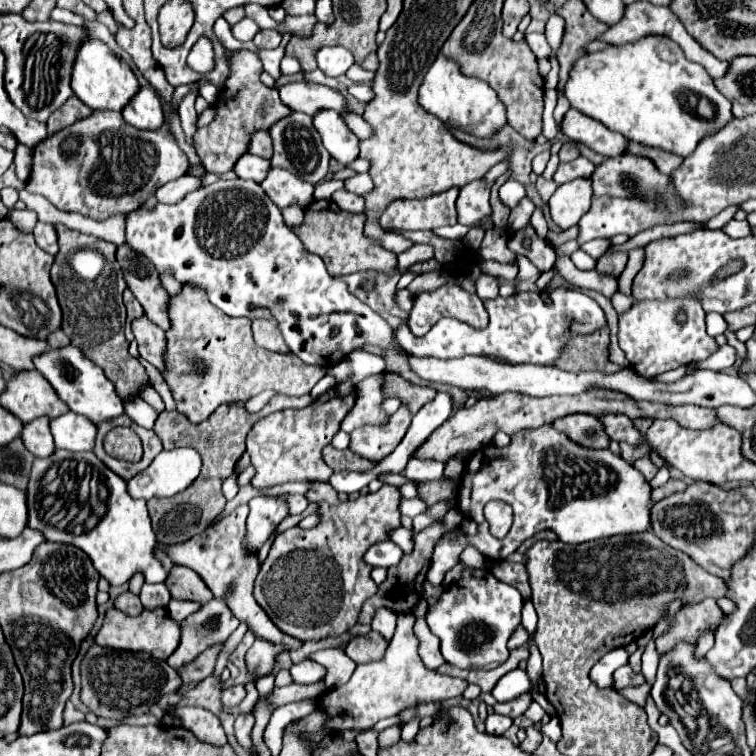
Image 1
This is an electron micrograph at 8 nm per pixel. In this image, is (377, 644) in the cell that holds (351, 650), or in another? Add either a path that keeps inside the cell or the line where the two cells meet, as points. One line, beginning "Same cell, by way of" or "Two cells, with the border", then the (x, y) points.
Same cell, by way of (364, 649)

